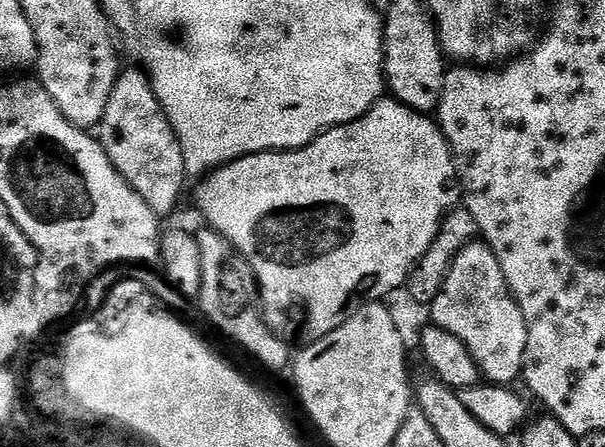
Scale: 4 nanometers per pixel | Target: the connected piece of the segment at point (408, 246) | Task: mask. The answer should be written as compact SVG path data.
M383 98L379 100L378 103L373 104L372 107L369 108L359 120L353 120L347 124L342 124L338 128L329 128L329 130L323 132L322 135L317 136L316 139L314 139L314 141L308 146L304 146L303 148L295 148L293 152L257 152L251 156L245 156L239 160L234 160L230 164L223 164L221 168L215 168L214 171L209 173L209 175L207 175L199 184L202 185L200 185L198 188L198 208L200 211L202 211L203 218L206 219L203 221L205 221L209 227L213 228L215 232L219 232L219 234L222 235L226 241L228 241L228 243L234 247L234 251L237 252L238 255L243 256L244 259L246 259L246 261L248 261L252 266L254 277L258 283L260 311L266 323L275 330L283 330L282 328L289 326L290 319L292 319L294 316L293 308L303 308L303 310L306 311L306 325L303 326L302 332L307 336L305 339L310 342L324 338L332 330L339 328L340 325L344 323L348 317L350 317L352 306L361 306L371 299L370 292L375 292L375 294L378 295L375 297L386 298L382 296L388 295L389 292L396 291L397 288L399 291L399 289L405 285L406 279L410 277L410 271L413 270L414 265L422 259L423 254L425 254L425 252L428 250L428 246L432 246L432 242L438 233L438 227L441 226L442 220L446 217L446 213L450 211L452 206L457 205L460 200L460 184L456 179L454 156L452 153L450 153L450 144L448 141L446 141L445 134L429 115L412 110L408 106L404 106L400 101L393 98Z

